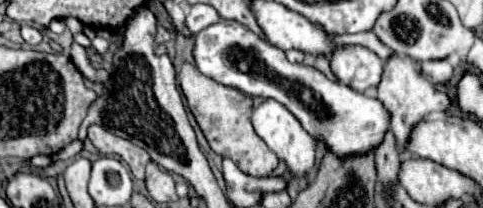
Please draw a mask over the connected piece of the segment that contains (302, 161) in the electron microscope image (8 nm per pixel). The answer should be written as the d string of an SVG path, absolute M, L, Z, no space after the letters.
M269 98L261 106L257 106L253 112L253 128L263 138L263 142L269 146L269 150L275 152L281 162L285 162L293 178L297 180L305 178L309 170L315 166L315 138L311 138L311 134L303 130L299 120L283 104Z

